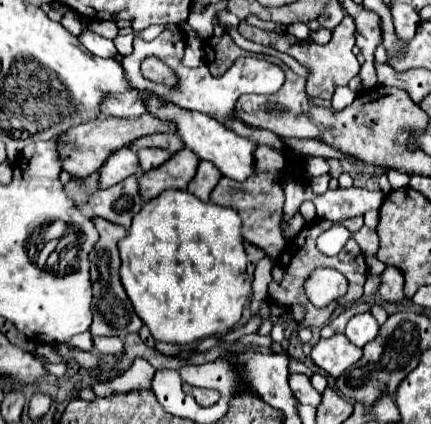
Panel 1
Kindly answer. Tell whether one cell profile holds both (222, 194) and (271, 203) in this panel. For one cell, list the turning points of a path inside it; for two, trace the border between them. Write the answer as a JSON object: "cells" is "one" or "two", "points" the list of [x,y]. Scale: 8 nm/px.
{"cells":"one","points":[[247,203]]}

